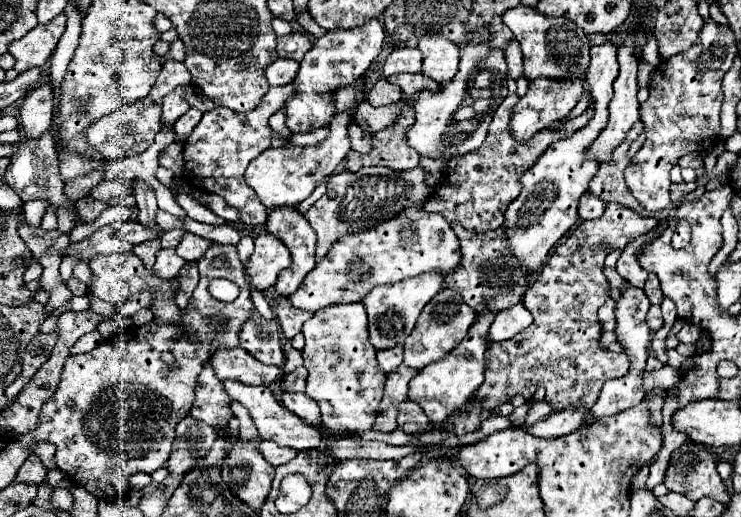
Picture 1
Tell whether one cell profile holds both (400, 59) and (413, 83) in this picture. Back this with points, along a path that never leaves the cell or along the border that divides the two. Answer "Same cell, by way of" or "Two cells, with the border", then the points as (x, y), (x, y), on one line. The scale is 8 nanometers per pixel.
Two cells, with the border (387, 79), (391, 76), (394, 76), (395, 74), (414, 74), (422, 72)

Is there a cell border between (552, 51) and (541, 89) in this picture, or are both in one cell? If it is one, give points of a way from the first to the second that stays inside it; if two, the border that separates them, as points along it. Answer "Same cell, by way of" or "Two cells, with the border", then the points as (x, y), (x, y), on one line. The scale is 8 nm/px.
Two cells, with the border (530, 81), (541, 78), (550, 78), (551, 80), (566, 80), (576, 78), (579, 79), (583, 84), (585, 84)

